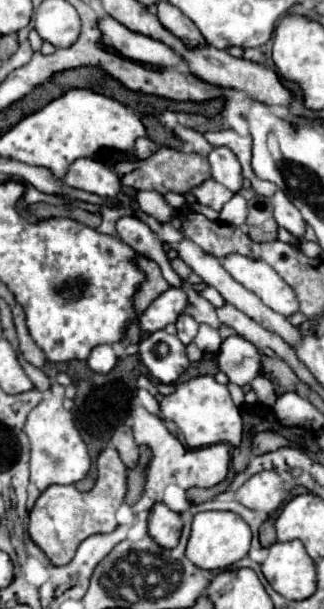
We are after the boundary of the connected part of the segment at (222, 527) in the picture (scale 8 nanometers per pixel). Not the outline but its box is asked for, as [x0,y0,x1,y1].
[187,511,251,569]

